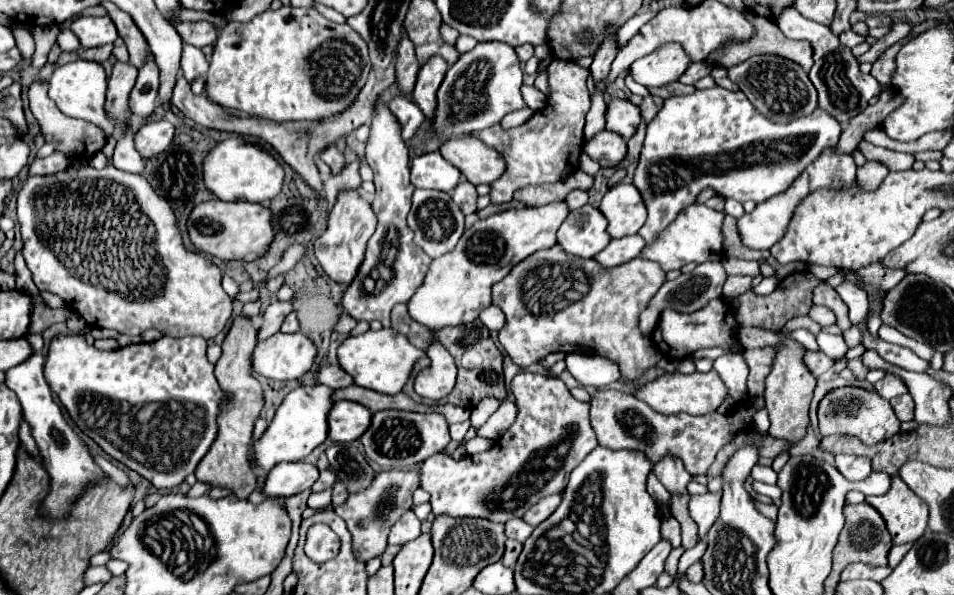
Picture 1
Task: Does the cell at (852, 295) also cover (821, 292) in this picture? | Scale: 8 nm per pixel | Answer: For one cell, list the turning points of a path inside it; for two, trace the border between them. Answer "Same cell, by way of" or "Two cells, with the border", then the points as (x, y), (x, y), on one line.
Two cells, with the border (836, 289), (836, 292), (840, 295), (840, 298), (844, 301), (844, 304), (846, 304), (846, 306), (848, 306), (849, 308), (849, 317), (853, 325)

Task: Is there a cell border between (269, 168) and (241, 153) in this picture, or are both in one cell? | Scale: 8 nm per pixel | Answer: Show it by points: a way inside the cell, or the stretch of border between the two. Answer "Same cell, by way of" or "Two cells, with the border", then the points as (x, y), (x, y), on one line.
Same cell, by way of (252, 167)

